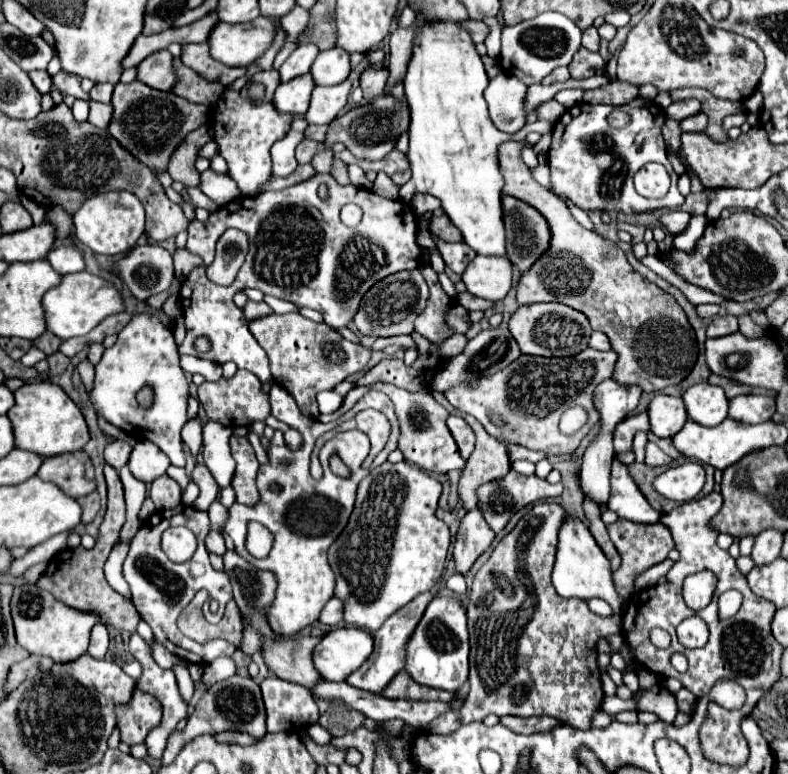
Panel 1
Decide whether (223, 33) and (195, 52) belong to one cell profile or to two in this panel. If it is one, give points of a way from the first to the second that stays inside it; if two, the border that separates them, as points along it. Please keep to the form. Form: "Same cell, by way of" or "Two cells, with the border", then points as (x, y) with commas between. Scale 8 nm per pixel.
Two cells, with the border (208, 42), (208, 44), (210, 45), (210, 52), (213, 56), (213, 59), (221, 61), (221, 63), (229, 65), (229, 67), (247, 68)

